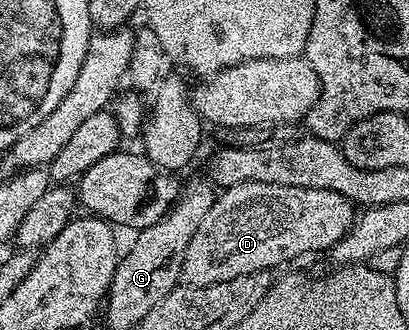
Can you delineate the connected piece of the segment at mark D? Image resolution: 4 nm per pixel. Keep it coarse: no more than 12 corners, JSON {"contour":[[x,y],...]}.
{"contour":[[338,191],[217,197],[182,260],[208,286],[331,251],[358,214]]}

